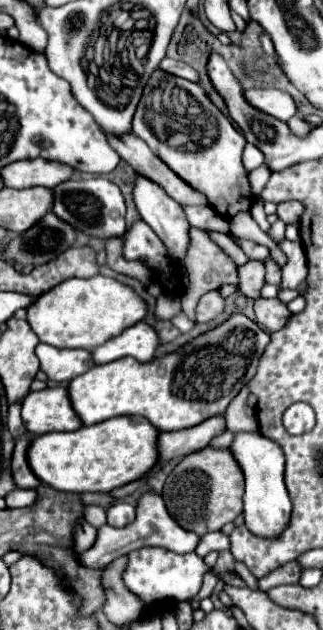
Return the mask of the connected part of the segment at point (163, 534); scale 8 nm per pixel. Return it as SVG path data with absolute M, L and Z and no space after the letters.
M149 492L145 496L141 496L139 506L137 506L137 518L135 522L131 522L125 528L113 528L109 524L103 524L97 532L97 540L95 546L91 546L91 550L85 550L83 554L79 554L79 562L83 562L83 566L91 566L91 568L99 568L99 566L107 566L109 562L113 562L119 556L129 554L131 550L143 548L143 546L161 546L167 548L171 552L177 554L187 554L187 552L195 552L197 544L199 544L201 536L191 534L187 530L183 530L167 512L163 498Z

